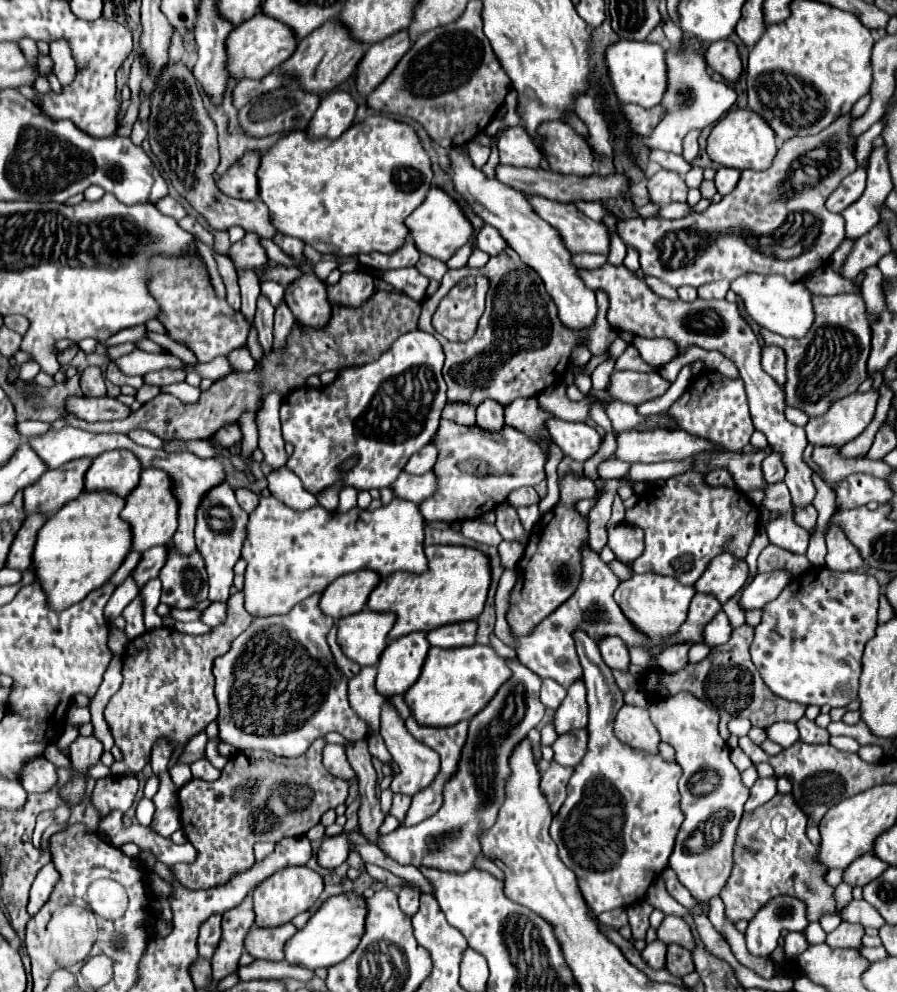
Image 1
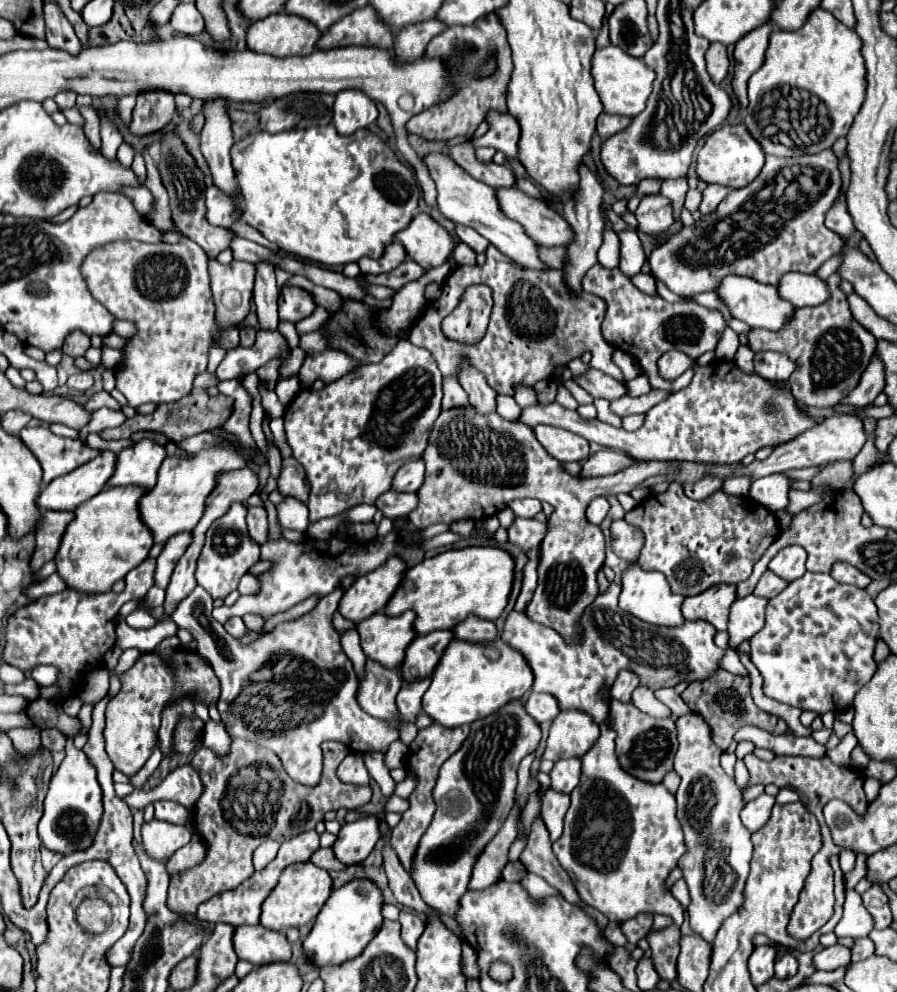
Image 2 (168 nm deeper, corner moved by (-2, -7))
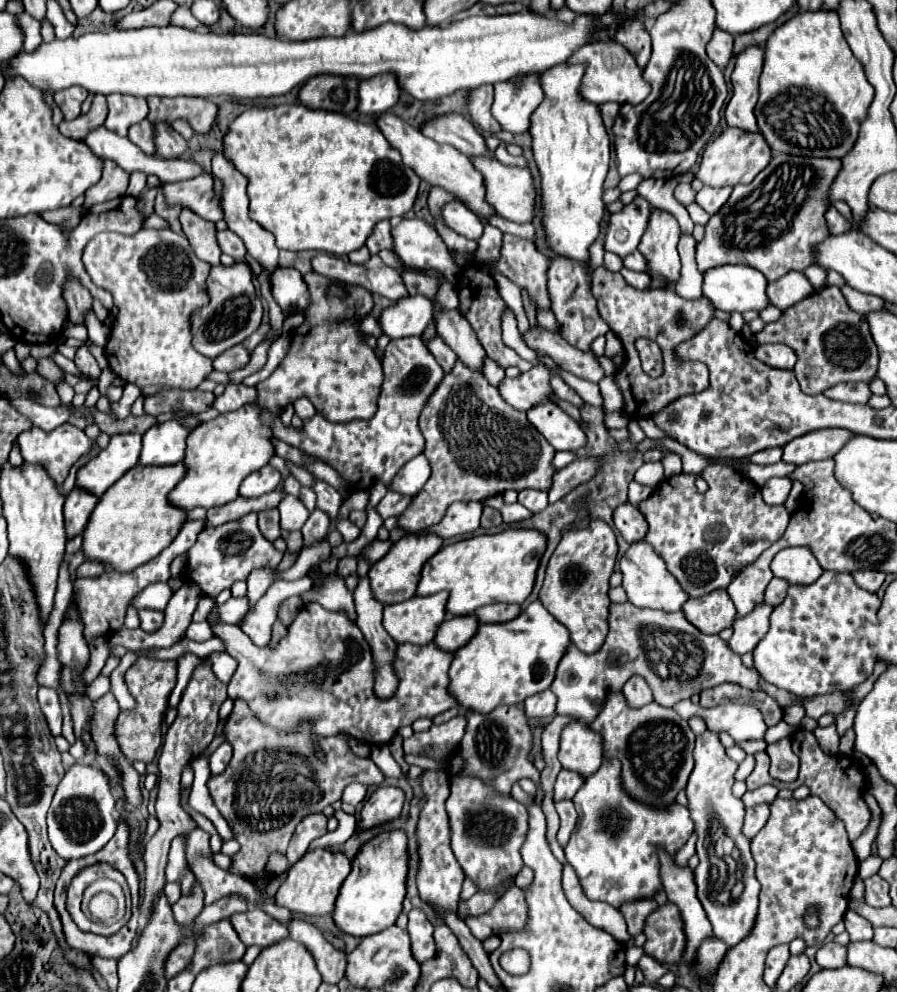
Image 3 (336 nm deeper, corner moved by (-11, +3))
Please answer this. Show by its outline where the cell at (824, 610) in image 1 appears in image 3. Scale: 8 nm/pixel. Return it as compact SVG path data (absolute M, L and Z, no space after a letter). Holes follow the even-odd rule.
M825 571L815 583L809 583L807 587L791 585L783 603L775 607L771 613L771 625L767 635L759 641L759 645L753 651L753 661L755 661L753 667L765 681L799 697L819 695L803 691L821 691L821 693L849 691L855 685L869 679L877 663L875 651L871 651L871 635L875 631L875 619L879 607L881 599L877 597L877 593L863 591L847 573Z

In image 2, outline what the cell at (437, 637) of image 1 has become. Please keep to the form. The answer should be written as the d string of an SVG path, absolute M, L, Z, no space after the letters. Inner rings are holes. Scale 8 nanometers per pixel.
M470 615L460 625L454 627L454 635L456 635L456 639L474 641L474 643L478 643L478 641L494 641L496 635L498 635L498 629L496 629L494 621L486 621L482 617Z

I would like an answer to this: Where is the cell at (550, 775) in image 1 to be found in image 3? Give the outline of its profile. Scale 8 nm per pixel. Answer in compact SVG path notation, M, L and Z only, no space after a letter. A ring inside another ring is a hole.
M561 799L559 803L555 803L555 809L557 809L559 817L561 817L561 829L557 833L557 841L559 841L561 847L565 847L575 823L577 823L577 811L575 811L571 799Z

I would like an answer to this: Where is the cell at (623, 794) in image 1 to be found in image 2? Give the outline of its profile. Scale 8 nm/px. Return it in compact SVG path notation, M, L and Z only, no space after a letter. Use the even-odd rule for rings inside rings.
M604 721L600 729L602 735L596 741L594 749L590 749L590 753L582 757L582 775L586 783L600 785L578 785L574 793L570 793L572 805L566 813L564 833L554 843L554 855L562 869L570 875L578 897L586 905L606 915L608 921L622 923L630 917L636 917L638 913L664 913L670 915L672 921L680 927L684 921L684 907L666 887L670 871L686 853L682 827L676 819L676 799L666 791L664 785L642 785L642 781L626 777L626 773L618 769L618 759L614 757L614 731L608 727L608 721Z

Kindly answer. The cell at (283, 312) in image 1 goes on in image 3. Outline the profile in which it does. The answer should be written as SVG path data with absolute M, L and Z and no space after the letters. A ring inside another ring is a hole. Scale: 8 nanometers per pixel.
M239 343L239 345L231 347L227 353L219 355L219 357L215 359L215 363L213 363L213 365L215 365L215 369L217 369L217 371L231 373L231 371L237 371L237 369L245 367L245 365L249 363L249 359L251 359L249 351Z

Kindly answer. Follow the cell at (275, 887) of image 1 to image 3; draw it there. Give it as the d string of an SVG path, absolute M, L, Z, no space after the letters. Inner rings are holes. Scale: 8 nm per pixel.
M313 849L307 851L289 871L289 877L275 893L275 905L287 907L291 913L303 915L329 915L337 899L339 887L351 871L349 859L341 851L331 849Z

